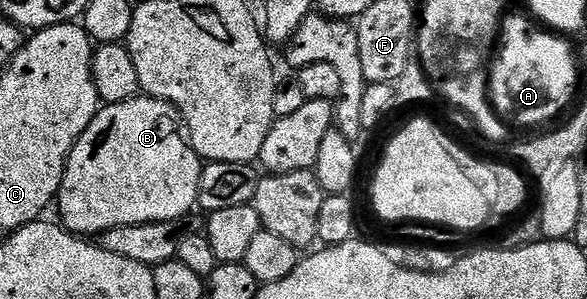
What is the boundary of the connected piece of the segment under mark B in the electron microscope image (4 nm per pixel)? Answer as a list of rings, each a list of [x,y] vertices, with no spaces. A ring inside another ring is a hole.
[[[145,96],[103,105],[66,160],[64,180],[56,199],[61,225],[75,236],[101,236],[108,230],[125,226],[178,222],[198,206],[203,165],[202,159],[190,147],[176,107],[159,98]]]

